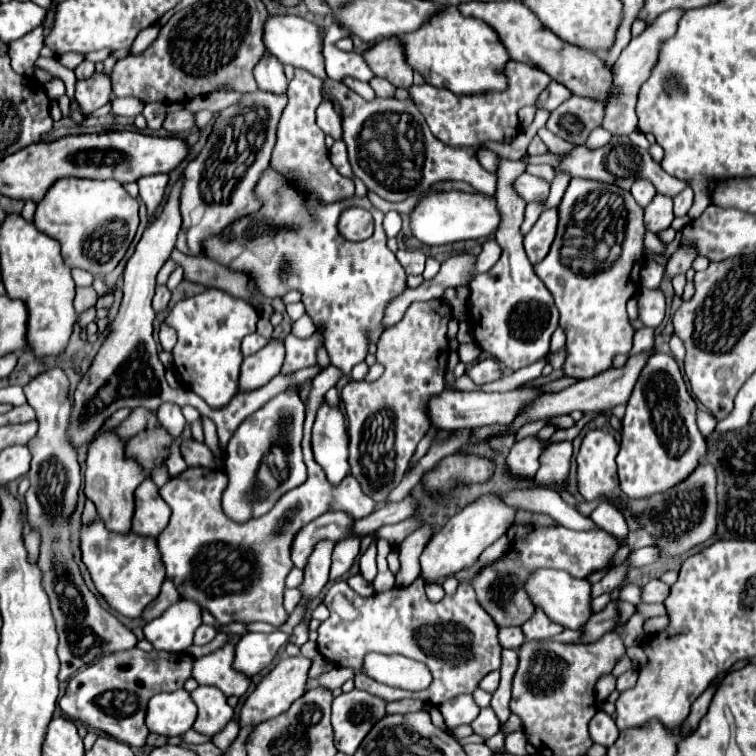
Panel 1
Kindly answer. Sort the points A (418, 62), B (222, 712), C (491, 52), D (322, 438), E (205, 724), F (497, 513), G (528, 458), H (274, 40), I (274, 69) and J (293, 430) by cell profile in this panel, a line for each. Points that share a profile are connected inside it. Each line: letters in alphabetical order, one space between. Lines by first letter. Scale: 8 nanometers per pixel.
A C
B E
D
F
G
H
I
J

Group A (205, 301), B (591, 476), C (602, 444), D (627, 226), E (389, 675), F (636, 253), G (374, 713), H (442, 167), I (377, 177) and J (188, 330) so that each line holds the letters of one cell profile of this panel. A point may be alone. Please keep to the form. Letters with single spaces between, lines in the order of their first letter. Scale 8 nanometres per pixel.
A J
B C
D F
E
G
H I

